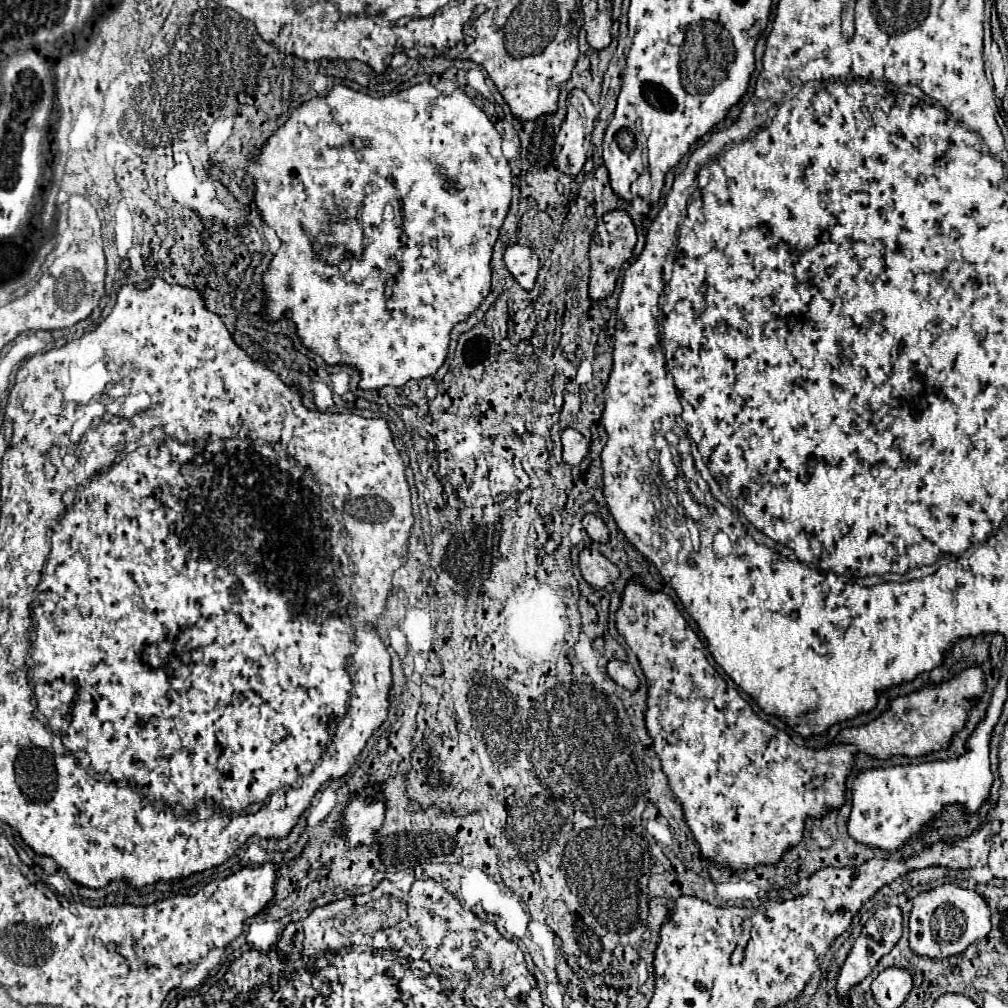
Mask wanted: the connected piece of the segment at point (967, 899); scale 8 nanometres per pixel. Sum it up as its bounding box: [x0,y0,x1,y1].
[908,884,990,960]

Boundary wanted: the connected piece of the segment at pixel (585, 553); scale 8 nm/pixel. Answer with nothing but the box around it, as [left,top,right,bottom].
[578,548,618,588]

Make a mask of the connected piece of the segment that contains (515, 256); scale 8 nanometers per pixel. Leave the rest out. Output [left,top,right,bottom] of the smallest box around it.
[504,244,538,290]

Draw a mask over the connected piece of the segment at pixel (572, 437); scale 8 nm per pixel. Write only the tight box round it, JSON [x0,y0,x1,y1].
[562,428,588,466]

